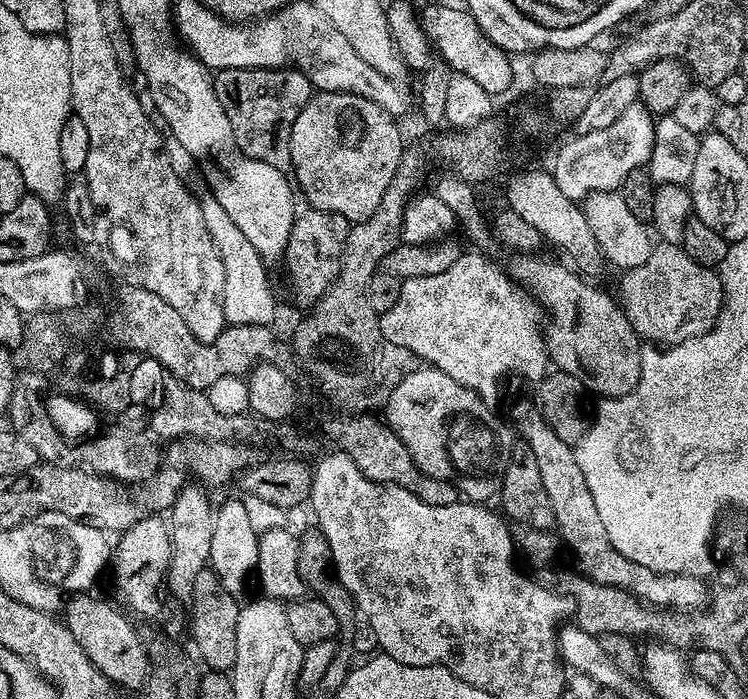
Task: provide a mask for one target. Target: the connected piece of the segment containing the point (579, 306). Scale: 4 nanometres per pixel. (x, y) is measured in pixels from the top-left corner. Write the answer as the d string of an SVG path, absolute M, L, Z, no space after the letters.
M513 255L506 271L546 310L544 341L548 344L549 361L559 371L577 376L589 393L597 392L597 397L630 394L640 377L642 341L630 326L624 309L567 263L540 255Z

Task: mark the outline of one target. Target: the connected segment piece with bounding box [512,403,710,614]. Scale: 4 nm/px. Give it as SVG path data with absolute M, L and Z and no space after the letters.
M531 403L528 404L520 404L513 410L512 416L517 420L514 428L519 439L528 444L530 450L534 450L538 471L542 474L542 486L546 486L546 494L554 510L555 531L563 547L572 551L579 572L602 586L621 588L623 592L628 592L643 604L650 604L654 608L681 614L701 611L710 600L710 591L704 585L707 583L701 577L671 576L669 572L651 573L614 547L610 542L610 534L606 534L602 517L598 514L598 506L594 506L590 486L586 486L586 478L582 478L575 447L562 442L562 438L558 438L558 434L554 434L554 430L550 430L548 423L541 418L539 411L534 410Z

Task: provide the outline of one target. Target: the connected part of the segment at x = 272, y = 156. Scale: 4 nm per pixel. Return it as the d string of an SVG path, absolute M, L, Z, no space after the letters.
M291 66L286 68L221 68L214 76L214 90L218 94L218 102L222 102L222 110L226 110L226 118L230 118L234 138L238 138L238 146L241 150L250 158L258 158L263 164L274 166L282 173L291 173L290 134L292 127L294 122L298 122L298 114L302 114L302 110L314 95L308 76Z

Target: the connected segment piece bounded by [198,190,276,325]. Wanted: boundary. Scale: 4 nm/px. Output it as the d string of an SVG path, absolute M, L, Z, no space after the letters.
M204 190L198 199L202 206L202 214L206 218L206 228L214 238L214 246L218 246L218 254L222 254L222 262L226 270L226 286L224 287L224 318L229 325L243 324L246 318L268 318L276 312L276 296L272 293L272 284L268 281L266 261L250 246L250 241L233 220L222 210L212 193Z

